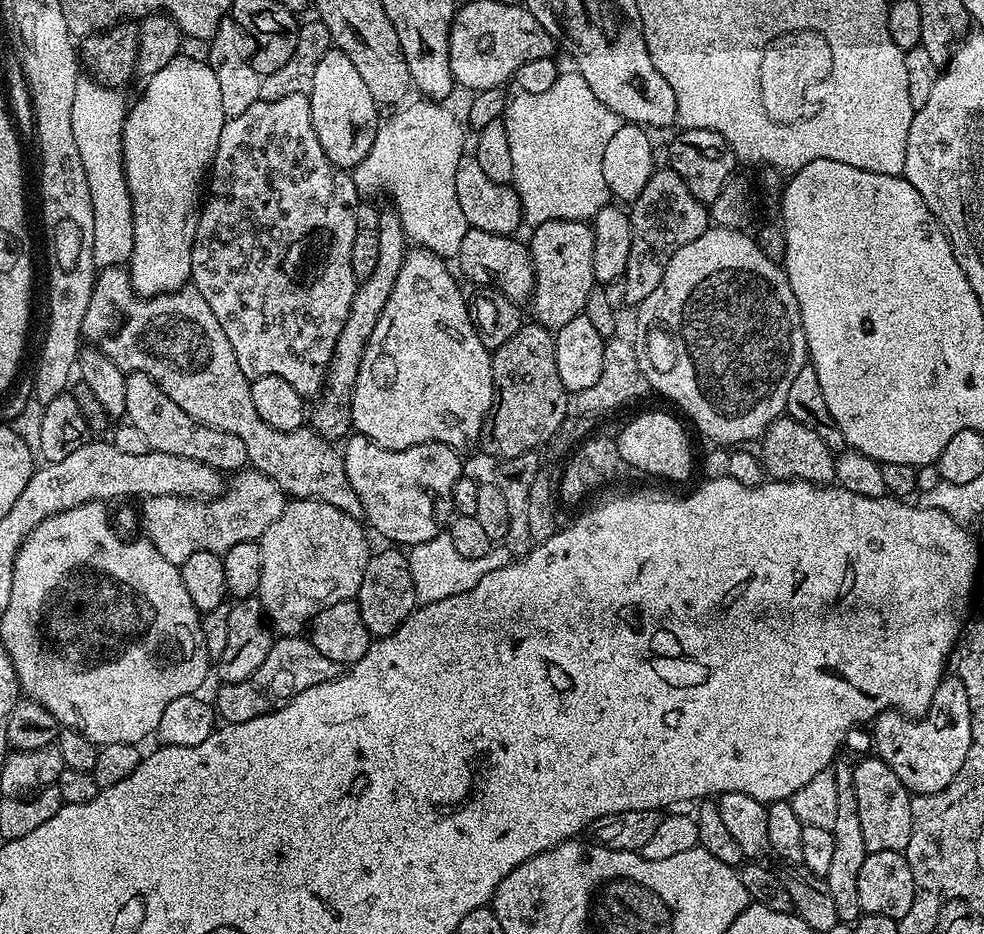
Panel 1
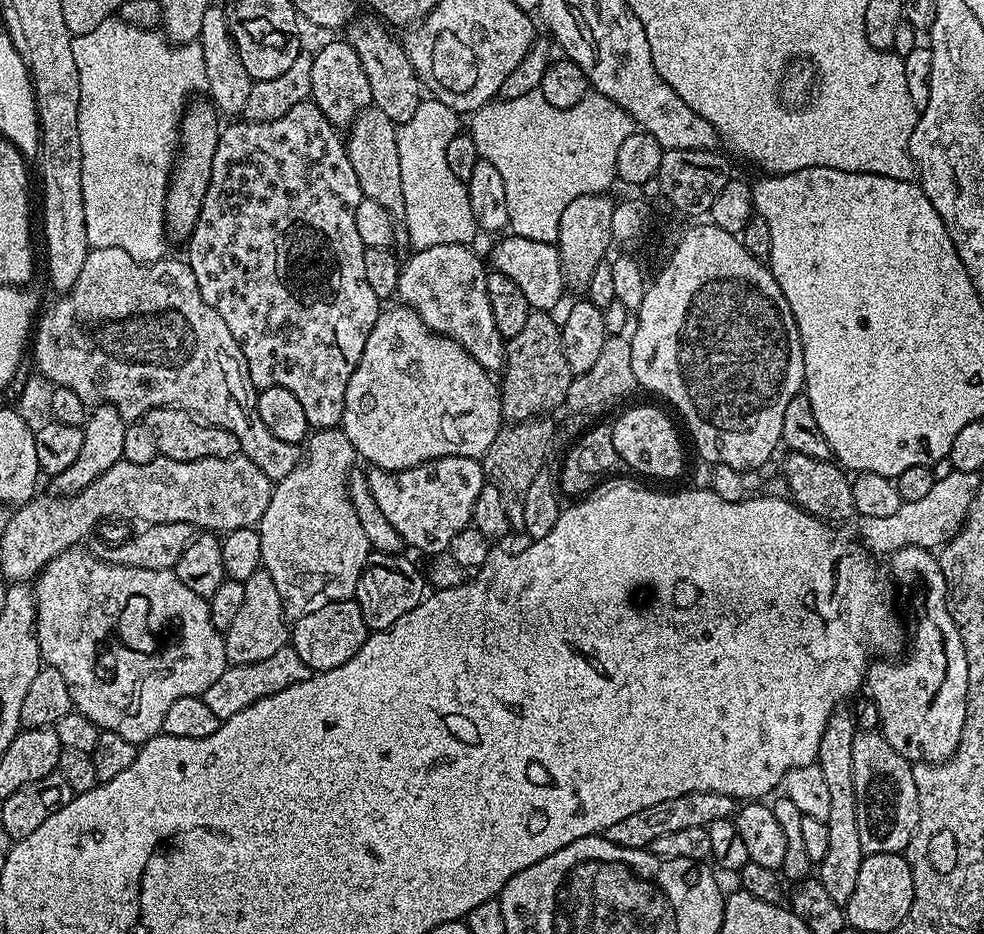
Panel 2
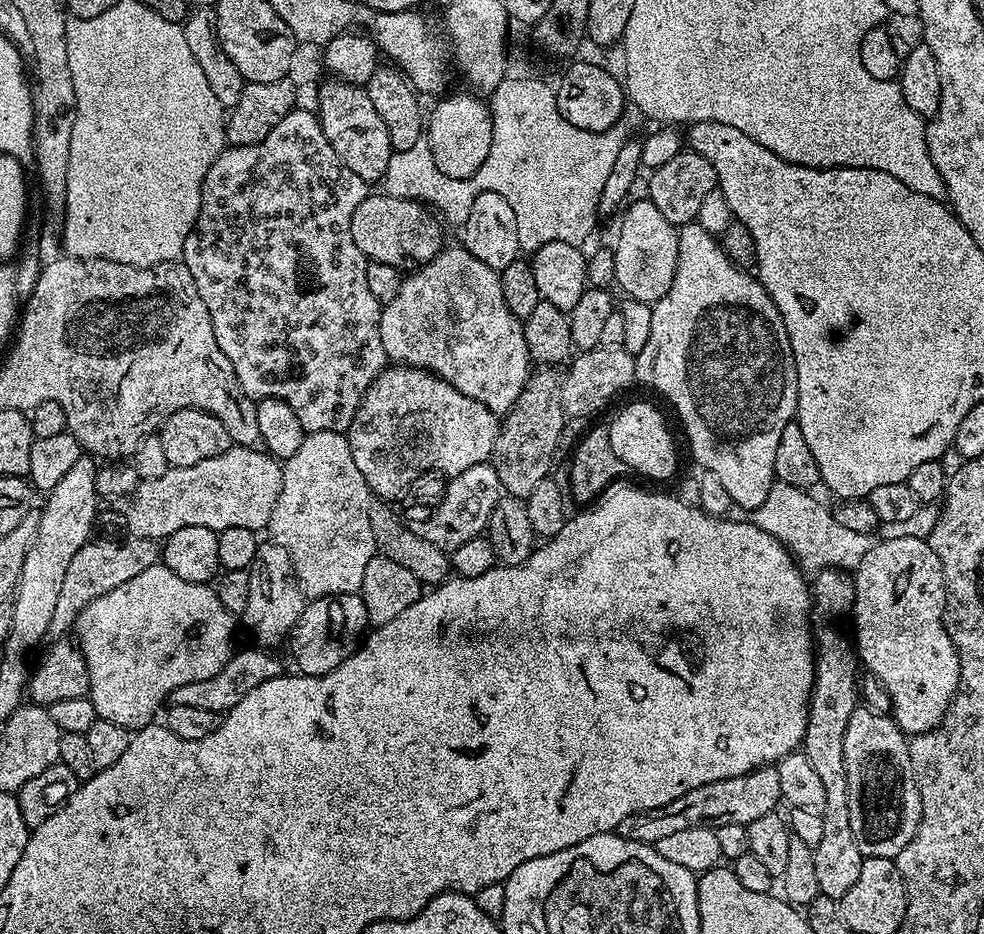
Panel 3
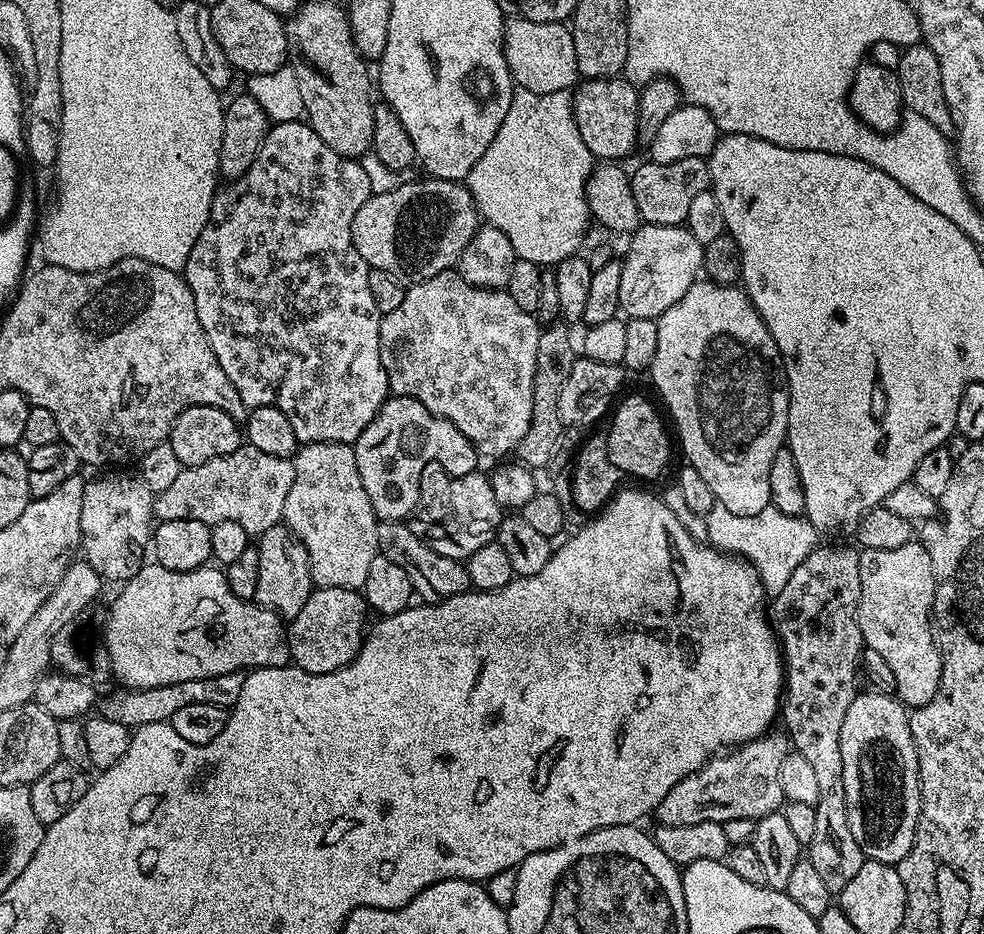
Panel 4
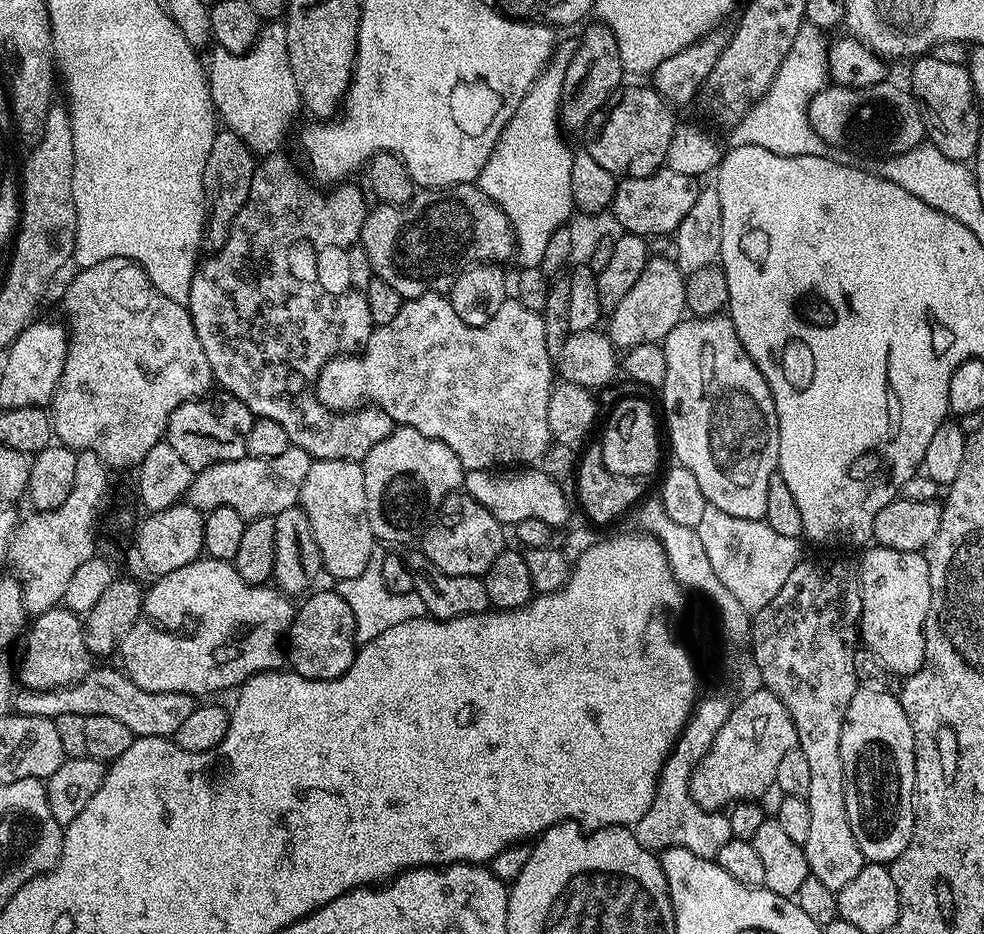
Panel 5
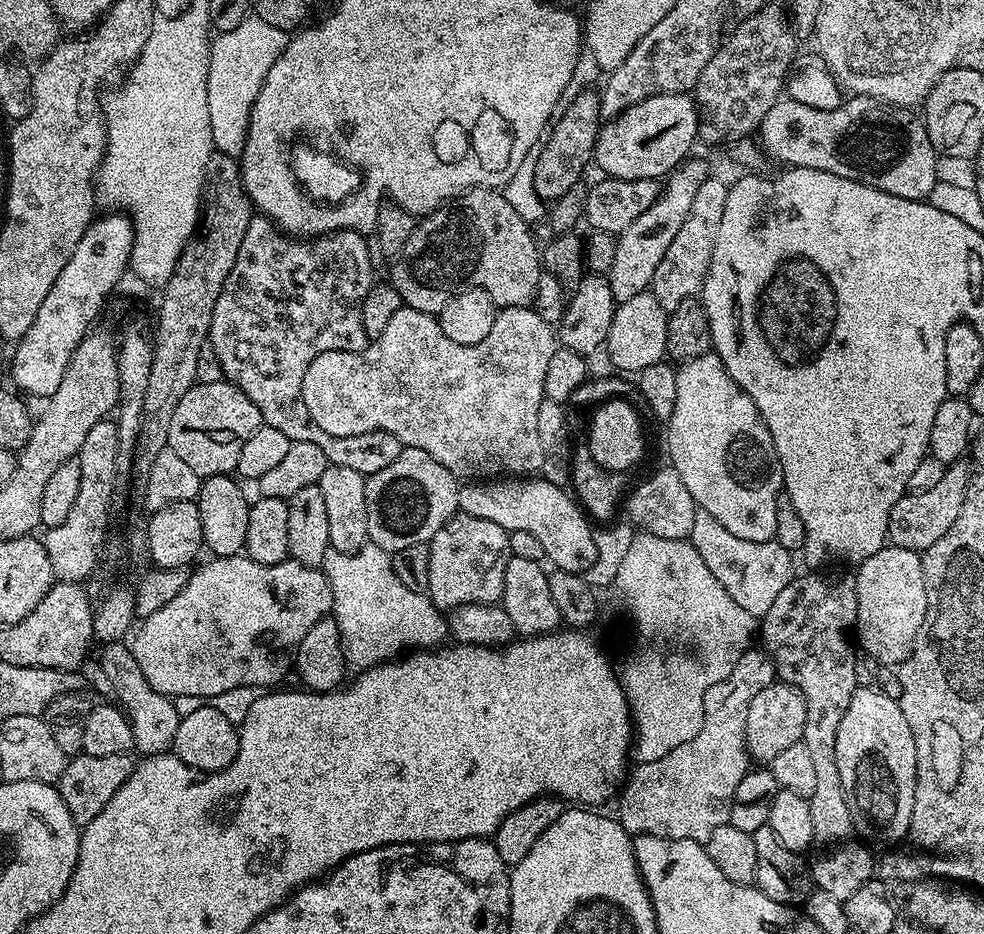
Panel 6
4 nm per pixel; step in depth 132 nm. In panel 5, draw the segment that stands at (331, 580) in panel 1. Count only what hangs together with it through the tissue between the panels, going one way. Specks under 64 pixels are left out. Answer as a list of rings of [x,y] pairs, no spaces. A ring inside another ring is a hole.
[[[313,460],[306,482],[302,482],[299,507],[303,508],[314,542],[318,542],[320,563],[336,582],[354,578],[366,570],[378,541],[370,530],[366,514],[366,478],[363,463],[355,460]]]

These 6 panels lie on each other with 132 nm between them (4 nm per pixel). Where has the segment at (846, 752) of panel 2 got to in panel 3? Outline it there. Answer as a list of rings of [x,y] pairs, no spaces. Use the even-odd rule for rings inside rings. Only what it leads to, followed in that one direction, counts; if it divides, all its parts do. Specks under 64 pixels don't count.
[[[824,624],[817,627],[814,632],[814,651],[816,653],[816,673],[812,683],[812,696],[808,700],[808,717],[806,718],[806,730],[804,731],[804,743],[802,751],[806,758],[810,758],[812,769],[820,777],[822,786],[826,790],[826,802],[823,806],[824,821],[822,822],[822,839],[818,846],[813,848],[814,867],[818,877],[818,886],[821,896],[828,896],[831,900],[839,902],[842,894],[854,886],[858,873],[862,870],[862,862],[865,856],[858,850],[858,842],[854,842],[854,830],[850,830],[850,802],[848,801],[848,779],[846,778],[846,754],[844,753],[844,739],[846,738],[846,726],[850,726],[850,714],[858,707],[856,700],[856,668],[858,669],[858,657],[853,641],[848,640],[836,628]]]

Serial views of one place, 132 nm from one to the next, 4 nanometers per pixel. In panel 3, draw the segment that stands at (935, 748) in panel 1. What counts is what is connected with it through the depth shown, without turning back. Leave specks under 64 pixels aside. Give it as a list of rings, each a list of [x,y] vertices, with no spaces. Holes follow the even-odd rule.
[[[922,536],[877,539],[866,558],[854,570],[856,593],[850,619],[856,623],[854,647],[861,665],[864,664],[876,675],[892,703],[890,715],[909,737],[934,730],[944,720],[956,690],[960,685],[962,669],[960,655],[956,653],[952,639],[944,628],[946,590],[942,562],[934,554],[931,544]]]

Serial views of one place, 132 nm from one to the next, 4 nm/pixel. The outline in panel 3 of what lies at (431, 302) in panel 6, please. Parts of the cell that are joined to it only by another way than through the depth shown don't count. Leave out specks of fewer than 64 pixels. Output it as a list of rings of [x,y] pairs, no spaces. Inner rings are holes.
[[[370,194],[361,202],[358,210],[354,210],[354,218],[350,222],[354,246],[358,246],[358,250],[362,250],[362,254],[369,260],[386,262],[386,266],[401,270],[415,270],[433,260],[446,244],[445,225],[441,217],[433,209],[419,204],[416,200],[379,195]]]

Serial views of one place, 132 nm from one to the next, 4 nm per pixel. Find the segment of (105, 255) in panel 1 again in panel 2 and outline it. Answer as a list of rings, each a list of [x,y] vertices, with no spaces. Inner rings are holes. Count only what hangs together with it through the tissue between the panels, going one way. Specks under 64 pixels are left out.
[[[109,18],[86,34],[73,36],[72,49],[80,83],[78,142],[82,142],[82,206],[86,210],[89,245],[126,250],[130,258],[143,264],[163,260],[169,240],[164,223],[164,203],[178,155],[180,122],[190,100],[188,95],[203,93],[208,87],[202,46],[199,42],[173,44],[159,31]]]

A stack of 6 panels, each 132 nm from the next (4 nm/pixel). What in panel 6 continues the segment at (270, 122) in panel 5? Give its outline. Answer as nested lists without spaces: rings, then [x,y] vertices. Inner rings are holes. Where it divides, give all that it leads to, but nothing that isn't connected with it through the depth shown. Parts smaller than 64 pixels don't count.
[[[249,16],[241,26],[219,33],[209,45],[207,70],[207,106],[213,147],[230,157],[243,155],[248,137],[249,114],[257,94],[261,92],[266,74],[285,52],[289,33],[270,26],[257,16]]]

